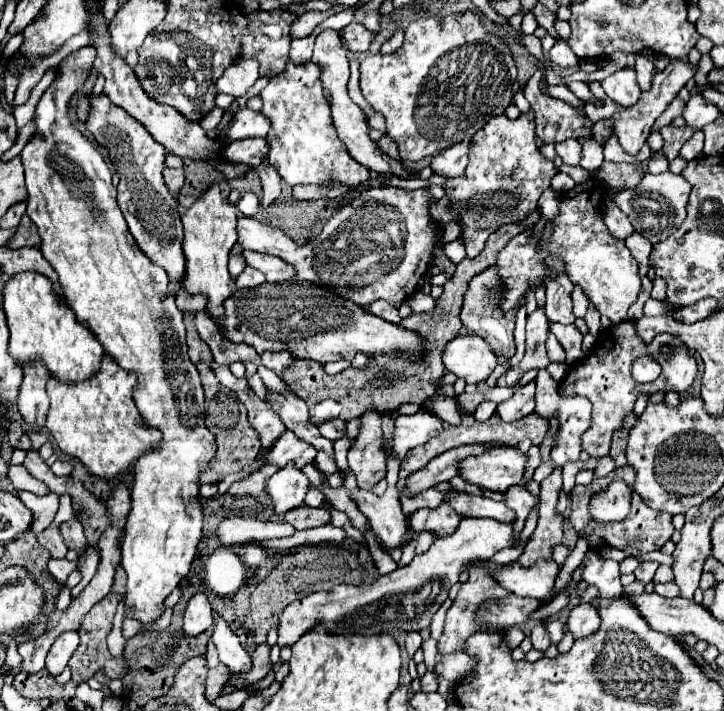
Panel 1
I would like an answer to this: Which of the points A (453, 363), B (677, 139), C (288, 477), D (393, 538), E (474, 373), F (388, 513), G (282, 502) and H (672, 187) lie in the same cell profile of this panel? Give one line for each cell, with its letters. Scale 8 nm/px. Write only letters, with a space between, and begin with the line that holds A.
A E
B
C G
D F
H

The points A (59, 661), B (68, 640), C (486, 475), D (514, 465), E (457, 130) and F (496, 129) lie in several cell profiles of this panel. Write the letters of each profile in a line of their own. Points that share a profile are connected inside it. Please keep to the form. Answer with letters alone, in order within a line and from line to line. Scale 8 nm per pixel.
A B
C D
E
F

